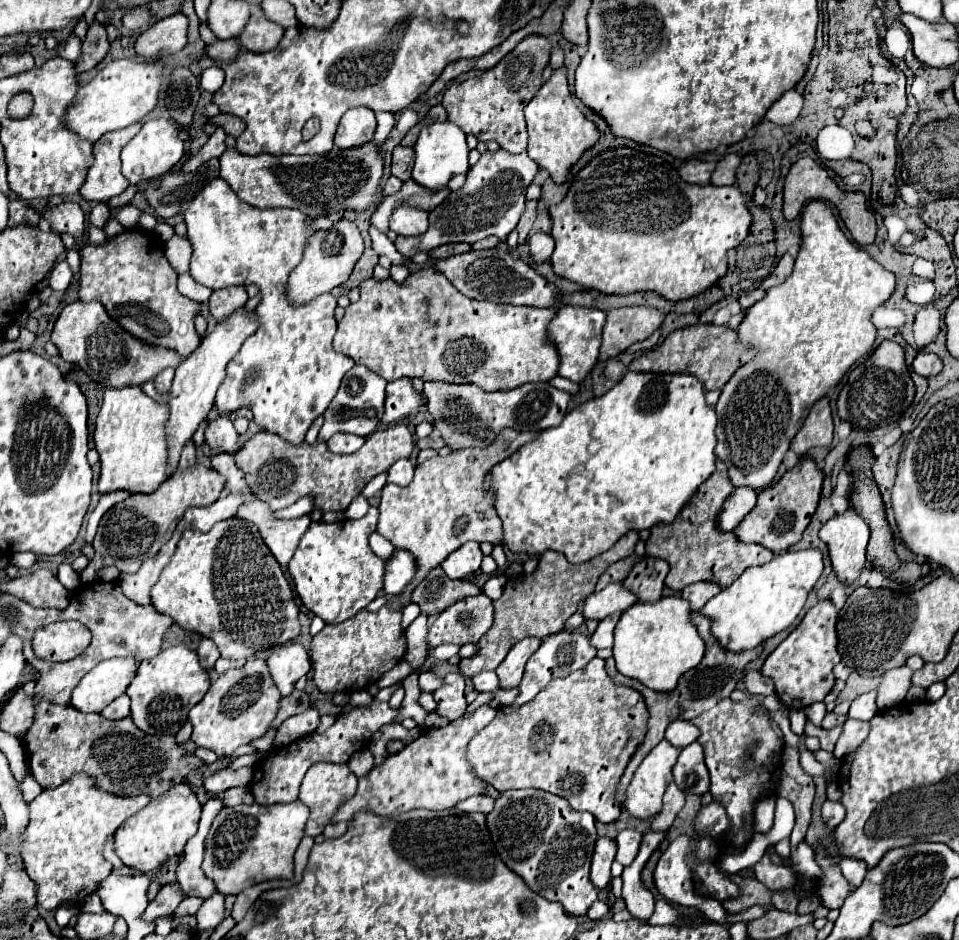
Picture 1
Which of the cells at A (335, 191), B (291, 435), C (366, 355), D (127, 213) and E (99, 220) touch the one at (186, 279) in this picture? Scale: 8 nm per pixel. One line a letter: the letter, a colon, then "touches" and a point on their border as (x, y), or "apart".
A: apart
B: touches (200, 283)
C: apart
D: apart
E: apart

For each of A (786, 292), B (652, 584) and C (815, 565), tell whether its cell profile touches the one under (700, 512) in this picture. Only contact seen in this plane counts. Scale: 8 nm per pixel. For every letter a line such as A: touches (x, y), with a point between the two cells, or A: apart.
A: touches (727, 472)
B: touches (666, 561)
C: touches (749, 567)

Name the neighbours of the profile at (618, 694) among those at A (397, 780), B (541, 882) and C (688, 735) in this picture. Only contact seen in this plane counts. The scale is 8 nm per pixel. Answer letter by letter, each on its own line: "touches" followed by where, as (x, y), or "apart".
A: touches (466, 750)
B: touches (556, 795)
C: apart

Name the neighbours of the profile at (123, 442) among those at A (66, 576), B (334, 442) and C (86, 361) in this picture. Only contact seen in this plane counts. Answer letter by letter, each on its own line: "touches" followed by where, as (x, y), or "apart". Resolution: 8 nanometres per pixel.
A: apart
B: apart
C: touches (123, 386)

